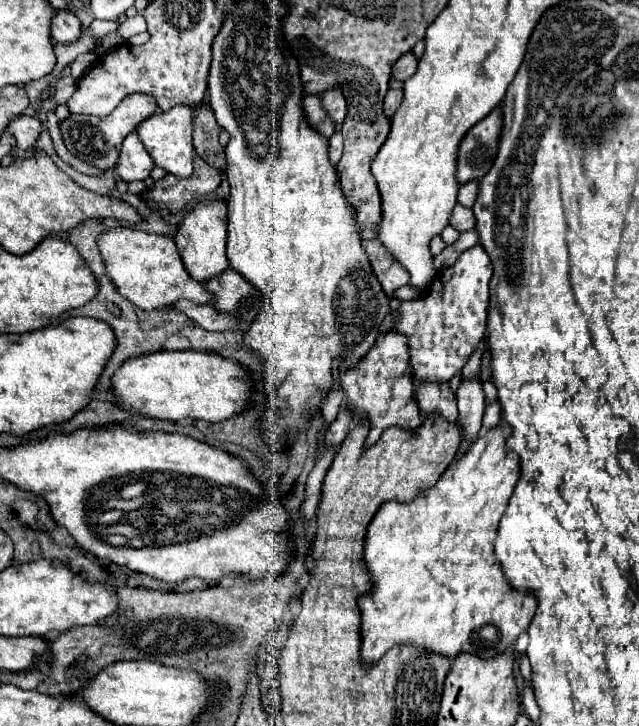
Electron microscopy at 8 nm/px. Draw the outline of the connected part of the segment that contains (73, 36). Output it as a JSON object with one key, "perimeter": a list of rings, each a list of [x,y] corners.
{"perimeter":[[[58,9],[54,19],[52,19],[52,25],[50,25],[50,31],[52,31],[52,39],[58,41],[58,43],[70,43],[70,41],[76,41],[80,37],[80,21],[74,13],[66,11],[66,9]]]}

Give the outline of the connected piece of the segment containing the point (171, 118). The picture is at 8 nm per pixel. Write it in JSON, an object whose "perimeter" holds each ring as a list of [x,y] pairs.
{"perimeter":[[[176,105],[170,111],[158,115],[154,113],[152,117],[148,117],[148,121],[142,121],[136,127],[136,133],[148,149],[148,155],[152,157],[154,165],[176,177],[188,177],[192,173],[192,109],[188,105]]]}

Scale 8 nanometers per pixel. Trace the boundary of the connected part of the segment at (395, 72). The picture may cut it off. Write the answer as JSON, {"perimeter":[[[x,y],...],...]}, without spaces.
{"perimeter":[[[406,53],[402,55],[396,65],[392,67],[392,77],[398,79],[398,81],[406,81],[408,77],[412,77],[416,73],[416,67],[418,67],[418,61],[412,53]]]}

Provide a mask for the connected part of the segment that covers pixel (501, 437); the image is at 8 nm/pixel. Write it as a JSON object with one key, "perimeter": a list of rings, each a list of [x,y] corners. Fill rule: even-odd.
{"perimeter":[[[498,425],[496,429],[490,429],[490,431],[482,431],[480,437],[474,441],[474,445],[444,471],[444,475],[438,479],[436,487],[428,489],[424,495],[420,495],[418,499],[414,499],[408,505],[394,503],[394,501],[384,503],[382,509],[374,515],[374,519],[368,527],[366,539],[364,539],[364,557],[362,557],[362,563],[364,563],[364,567],[370,575],[370,593],[364,593],[364,595],[358,597],[358,607],[360,607],[360,613],[362,613],[362,619],[360,619],[360,639],[362,639],[360,655],[362,655],[364,663],[368,663],[368,665],[376,663],[376,661],[380,661],[380,657],[384,657],[384,653],[388,653],[390,649],[400,647],[400,645],[410,645],[410,647],[422,649],[426,653],[436,653],[436,655],[446,657],[450,661],[456,659],[460,653],[482,653],[482,659],[492,659],[492,657],[504,653],[520,637],[520,633],[524,633],[528,629],[528,625],[530,625],[530,621],[536,613],[536,599],[532,595],[526,597],[526,595],[514,593],[514,589],[504,579],[500,563],[496,563],[496,557],[494,557],[494,539],[496,539],[498,521],[500,521],[502,513],[506,511],[506,505],[512,497],[512,489],[514,489],[514,485],[518,481],[518,475],[520,475],[518,457],[504,449],[504,443],[506,443],[508,435],[510,435],[510,429],[504,427],[504,425]],[[488,625],[498,631],[496,639],[484,639],[482,631]]]}

